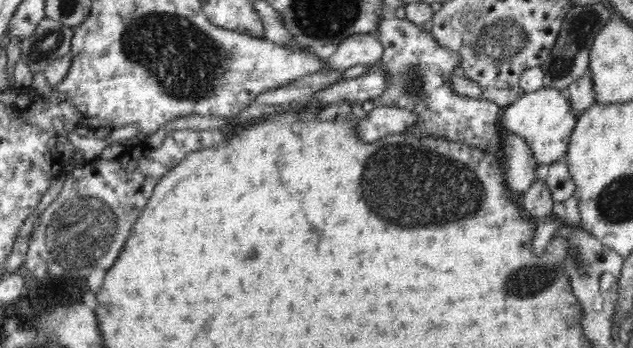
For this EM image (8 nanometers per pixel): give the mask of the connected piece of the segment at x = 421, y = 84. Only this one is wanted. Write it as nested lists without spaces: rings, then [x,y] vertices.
[[[384,17],[371,31],[383,48],[379,59],[383,74],[387,74],[387,90],[371,101],[377,107],[391,106],[415,114],[415,123],[401,134],[417,138],[445,138],[454,142],[466,143],[487,154],[501,154],[503,136],[497,128],[499,108],[492,101],[469,99],[455,94],[452,77],[460,74],[462,57],[458,51],[451,51],[435,39],[431,31],[404,19]]]

